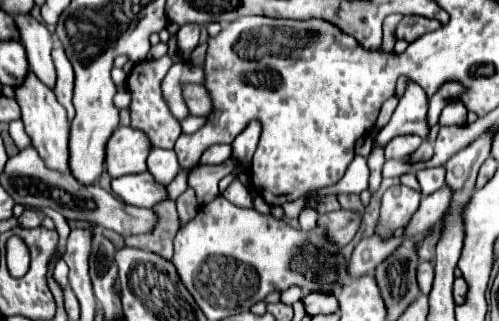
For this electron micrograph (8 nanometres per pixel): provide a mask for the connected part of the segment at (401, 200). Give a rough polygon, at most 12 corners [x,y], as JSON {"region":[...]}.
{"region":[[394,185],[382,195],[378,235],[392,235],[418,211],[420,193]]}

